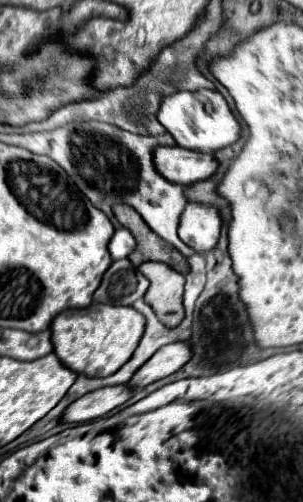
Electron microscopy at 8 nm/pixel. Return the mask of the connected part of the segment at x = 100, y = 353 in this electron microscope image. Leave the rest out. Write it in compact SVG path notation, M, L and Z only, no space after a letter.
M91 304L83 310L65 310L51 324L51 342L57 358L73 372L87 376L115 374L133 356L145 332L145 316L133 306Z

